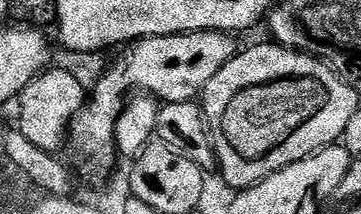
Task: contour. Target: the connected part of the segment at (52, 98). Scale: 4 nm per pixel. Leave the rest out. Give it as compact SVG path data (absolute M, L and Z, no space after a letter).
M48 68L34 77L17 98L19 105L18 132L29 139L37 147L41 147L52 155L58 154L59 148L65 145L65 138L69 133L69 126L76 113L83 110L89 96L88 90L67 69Z

